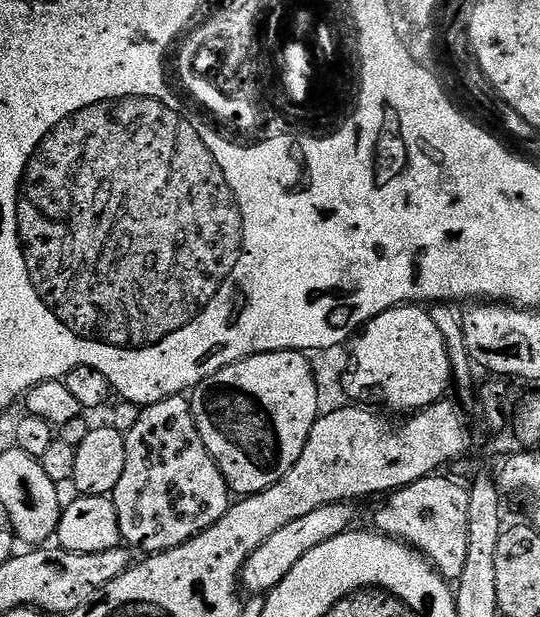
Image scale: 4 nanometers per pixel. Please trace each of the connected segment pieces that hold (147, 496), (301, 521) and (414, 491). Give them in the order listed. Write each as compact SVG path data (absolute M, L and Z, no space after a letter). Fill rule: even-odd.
M187 395L171 396L162 402L154 402L141 412L144 413L133 422L132 429L127 429L124 437L126 470L122 470L122 478L118 478L118 486L110 494L110 499L118 510L121 541L129 549L141 548L144 554L155 554L182 546L199 532L213 528L226 514L230 489L198 434L192 402Z
M352 502L327 504L302 518L294 518L294 522L270 534L270 538L266 538L266 542L262 542L262 546L258 546L258 550L254 550L254 554L250 554L244 564L243 587L252 594L273 592L286 578L286 574L290 574L290 570L294 570L294 566L298 566L298 562L310 554L310 550L322 546L322 542L330 542L330 538L338 538L355 525L352 523L356 520L356 508L357 505Z
M433 474L391 493L384 502L376 512L375 531L415 548L445 580L460 581L470 545L468 488Z

